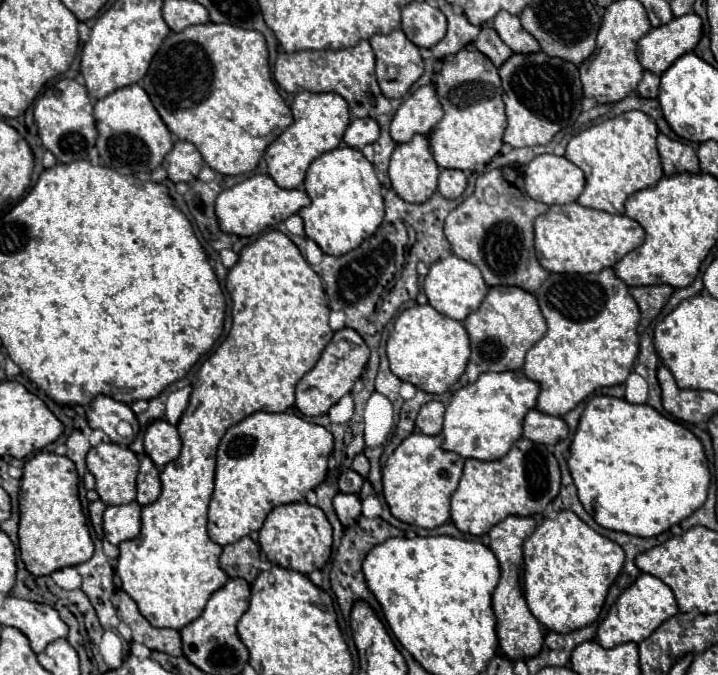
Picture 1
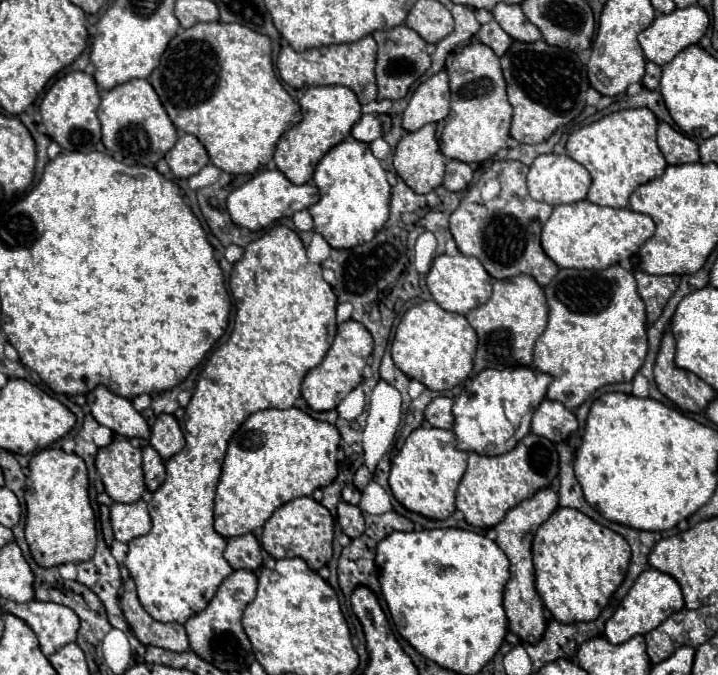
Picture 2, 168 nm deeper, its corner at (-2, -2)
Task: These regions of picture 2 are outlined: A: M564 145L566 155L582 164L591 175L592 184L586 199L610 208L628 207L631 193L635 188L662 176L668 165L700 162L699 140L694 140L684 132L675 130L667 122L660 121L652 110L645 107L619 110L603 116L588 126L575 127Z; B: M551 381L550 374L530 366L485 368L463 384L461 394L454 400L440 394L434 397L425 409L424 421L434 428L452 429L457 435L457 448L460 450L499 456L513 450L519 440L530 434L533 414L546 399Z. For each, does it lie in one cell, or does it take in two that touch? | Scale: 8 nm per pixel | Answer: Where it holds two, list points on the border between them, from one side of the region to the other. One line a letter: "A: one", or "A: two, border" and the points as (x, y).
A: two, border (660, 121), (656, 127), (656, 144), (667, 165)
B: two, border (454, 400), (451, 407), (453, 416), (452, 428)

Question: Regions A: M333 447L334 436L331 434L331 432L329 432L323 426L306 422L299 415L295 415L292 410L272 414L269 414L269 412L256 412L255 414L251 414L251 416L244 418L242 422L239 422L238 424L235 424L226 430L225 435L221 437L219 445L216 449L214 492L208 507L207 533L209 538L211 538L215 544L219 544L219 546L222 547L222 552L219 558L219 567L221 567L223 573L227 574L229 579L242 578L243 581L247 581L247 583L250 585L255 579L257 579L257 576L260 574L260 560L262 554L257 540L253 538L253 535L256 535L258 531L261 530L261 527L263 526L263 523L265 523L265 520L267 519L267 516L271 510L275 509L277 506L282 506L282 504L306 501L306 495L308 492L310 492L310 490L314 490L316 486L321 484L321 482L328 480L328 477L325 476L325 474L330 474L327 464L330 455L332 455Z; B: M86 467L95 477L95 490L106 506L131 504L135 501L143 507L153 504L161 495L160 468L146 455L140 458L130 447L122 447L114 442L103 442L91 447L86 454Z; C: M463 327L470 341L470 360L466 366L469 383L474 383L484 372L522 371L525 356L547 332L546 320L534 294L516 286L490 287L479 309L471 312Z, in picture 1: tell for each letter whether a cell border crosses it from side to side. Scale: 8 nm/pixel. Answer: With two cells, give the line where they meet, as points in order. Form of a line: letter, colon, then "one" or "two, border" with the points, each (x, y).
A: two, border (252, 536), (244, 535), (222, 547)
B: two, border (140, 458), (135, 479), (135, 500)
C: one

